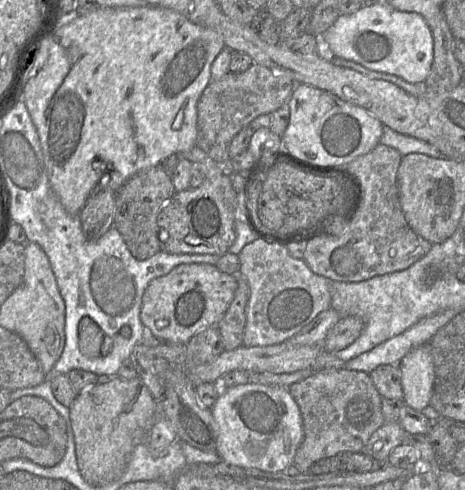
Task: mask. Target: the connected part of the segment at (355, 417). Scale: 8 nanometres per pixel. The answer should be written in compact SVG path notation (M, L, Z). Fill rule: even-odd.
M346 368L316 372L293 383L288 390L299 406L304 430L291 467L295 473L308 474L313 463L341 452L360 452L372 434L385 423L383 397L369 373Z

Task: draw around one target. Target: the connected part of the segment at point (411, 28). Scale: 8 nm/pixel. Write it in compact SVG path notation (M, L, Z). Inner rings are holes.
M386 2L362 5L355 13L339 15L320 38L336 57L412 84L425 83L434 59L433 32L425 18L418 13L398 11Z

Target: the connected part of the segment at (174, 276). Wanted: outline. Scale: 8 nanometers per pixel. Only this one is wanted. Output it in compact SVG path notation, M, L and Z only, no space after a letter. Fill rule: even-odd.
M209 263L180 264L168 274L149 282L142 296L140 320L155 338L171 343L186 344L195 334L217 325L232 302L237 286L237 275L224 273L216 265Z

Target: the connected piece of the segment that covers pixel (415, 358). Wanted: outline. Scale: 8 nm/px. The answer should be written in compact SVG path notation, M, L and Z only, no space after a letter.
M428 343L409 351L399 366L405 404L417 411L424 410L430 403L435 378Z

